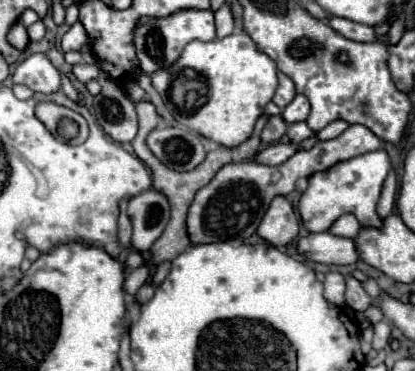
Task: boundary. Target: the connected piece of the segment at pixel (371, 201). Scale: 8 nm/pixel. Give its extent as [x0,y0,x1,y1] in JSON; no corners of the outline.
[299,149,391,233]

